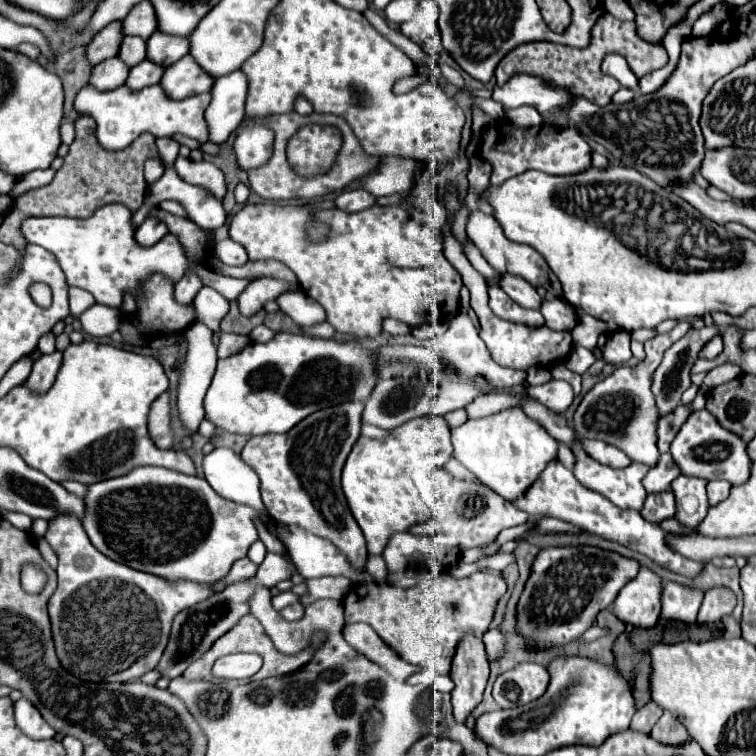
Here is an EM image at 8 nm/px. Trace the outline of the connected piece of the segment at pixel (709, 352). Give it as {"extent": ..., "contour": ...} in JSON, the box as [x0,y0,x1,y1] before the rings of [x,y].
{"extent":[700,336,722,360],"contour":[[[716,336],[716,338],[712,338],[712,340],[702,348],[700,358],[712,360],[712,358],[716,358],[720,352],[722,352],[722,340],[720,340],[720,336]]]}

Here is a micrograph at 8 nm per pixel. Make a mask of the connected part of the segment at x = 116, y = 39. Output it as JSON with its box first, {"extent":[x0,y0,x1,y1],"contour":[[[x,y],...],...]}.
{"extent":[88,22,124,66],"contour":[[[112,22],[104,30],[100,30],[92,42],[88,44],[88,60],[92,66],[100,64],[106,58],[112,58],[120,50],[120,42],[124,40],[122,22]]]}

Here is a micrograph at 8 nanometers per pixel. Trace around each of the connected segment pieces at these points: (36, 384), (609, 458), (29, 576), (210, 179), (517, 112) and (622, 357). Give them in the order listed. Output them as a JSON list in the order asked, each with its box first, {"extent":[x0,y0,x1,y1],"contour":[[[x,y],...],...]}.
[{"extent":[26,350,62,392],"contour":[[[58,350],[48,356],[40,356],[34,362],[34,368],[32,368],[30,378],[26,380],[26,386],[32,388],[34,392],[46,392],[54,384],[60,364],[62,364],[62,352]]]},{"extent":[580,438,630,468],"contour":[[[580,438],[580,442],[582,442],[584,450],[588,450],[588,454],[590,454],[596,462],[600,462],[600,464],[604,464],[604,466],[626,468],[626,466],[630,464],[630,458],[628,458],[622,450],[610,446],[610,444],[606,444],[606,442],[602,442],[602,440]]]},{"extent":[22,564,48,594],"contour":[[[32,564],[22,566],[22,588],[28,594],[40,594],[46,582],[48,582],[48,576],[44,574],[44,570],[40,570],[40,566],[32,566]]]},{"extent":[174,156,226,198],"contour":[[[178,156],[174,162],[174,170],[178,176],[190,184],[202,186],[210,190],[216,198],[224,198],[226,194],[226,184],[224,184],[224,174],[220,168],[216,168],[210,160],[200,160],[194,162],[190,158]]]},{"extent":[504,106,542,126],"contour":[[[520,106],[514,110],[506,110],[504,118],[508,118],[508,122],[514,122],[514,126],[540,126],[542,124],[542,116],[532,106]]]},{"extent":[602,330,632,364],"contour":[[[618,330],[614,334],[610,334],[606,346],[602,348],[602,352],[606,354],[604,360],[606,362],[612,362],[612,364],[622,364],[622,362],[628,362],[632,358],[632,352],[630,352],[630,334],[624,332],[624,330]]]}]

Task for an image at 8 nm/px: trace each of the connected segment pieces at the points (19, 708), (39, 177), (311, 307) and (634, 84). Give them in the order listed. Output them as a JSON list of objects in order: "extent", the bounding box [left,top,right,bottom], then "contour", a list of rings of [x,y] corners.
[{"extent":[16,698,56,740],"contour":[[[26,698],[16,702],[16,724],[32,740],[54,738],[54,734],[56,734],[54,728],[40,716],[36,706],[32,706],[32,702],[28,702]]]},{"extent":[12,168,56,198],"contour":[[[48,168],[48,170],[36,170],[36,172],[30,172],[26,174],[24,178],[20,178],[12,190],[12,198],[18,198],[20,194],[24,194],[26,190],[32,190],[32,188],[38,188],[38,186],[44,186],[48,182],[52,182],[56,170]]]},{"extent":[276,290,326,326],"contour":[[[302,290],[280,294],[276,298],[276,304],[298,326],[312,326],[312,324],[318,324],[318,322],[324,322],[326,320],[324,308],[316,300],[308,298],[308,294],[304,294]]]},{"extent":[602,54,640,92],"contour":[[[608,54],[602,62],[602,70],[606,74],[612,74],[624,88],[630,88],[634,92],[640,92],[638,86],[639,79],[634,76],[634,72],[628,68],[626,60],[622,56],[616,56],[616,54]]]}]

